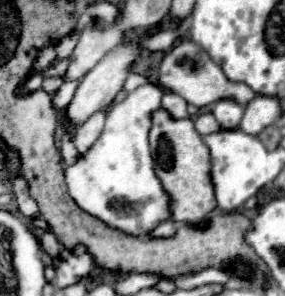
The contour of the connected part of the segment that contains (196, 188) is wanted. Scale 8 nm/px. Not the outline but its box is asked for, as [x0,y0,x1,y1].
[150,109,216,229]

